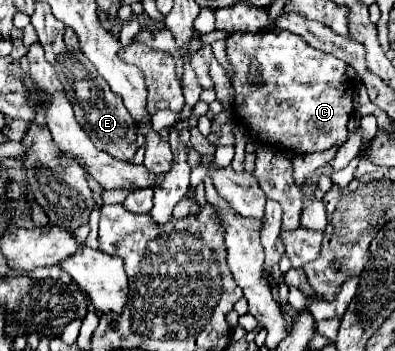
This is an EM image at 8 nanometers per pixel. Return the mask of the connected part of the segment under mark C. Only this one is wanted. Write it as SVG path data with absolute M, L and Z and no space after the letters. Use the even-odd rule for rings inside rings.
M267 30L267 32L237 32L227 38L227 58L233 66L231 86L235 88L235 114L237 120L247 128L249 138L255 144L279 146L283 150L291 150L295 154L311 154L323 152L335 146L343 146L347 142L347 122L353 114L353 98L343 98L349 82L345 76L346 63L332 54L321 52L297 34L285 30ZM251 60L257 60L261 66L261 80L257 84L247 80L247 72L251 68Z

